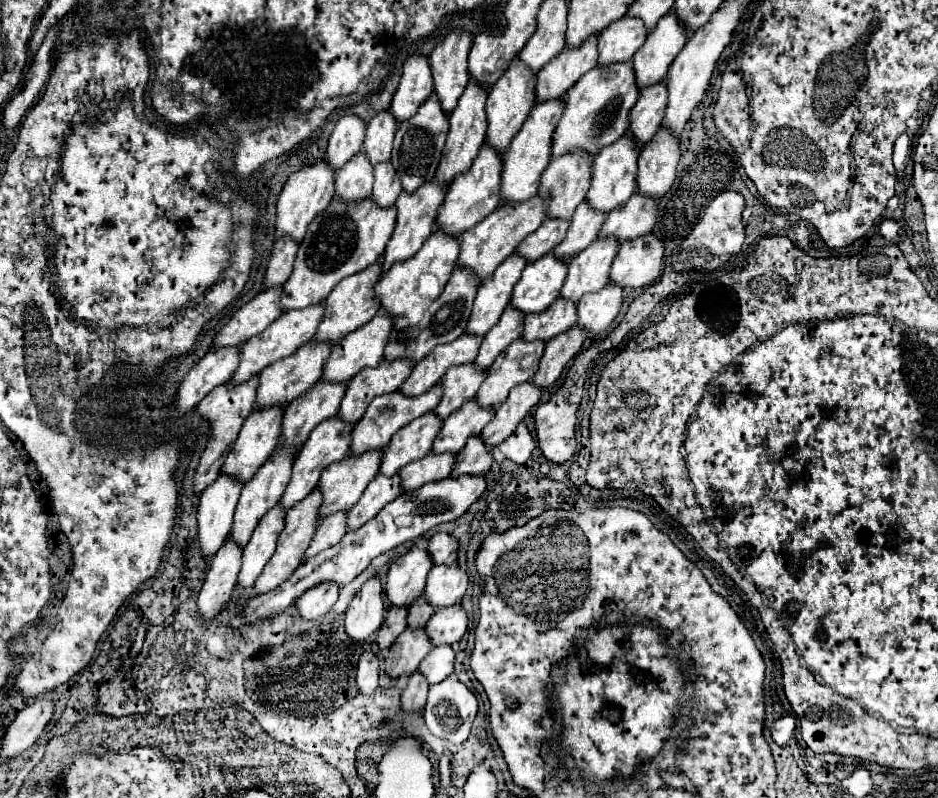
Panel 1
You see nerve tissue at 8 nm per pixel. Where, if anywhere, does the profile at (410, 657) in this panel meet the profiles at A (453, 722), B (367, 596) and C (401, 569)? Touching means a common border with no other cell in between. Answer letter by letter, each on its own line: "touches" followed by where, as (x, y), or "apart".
A: apart
B: apart
C: apart

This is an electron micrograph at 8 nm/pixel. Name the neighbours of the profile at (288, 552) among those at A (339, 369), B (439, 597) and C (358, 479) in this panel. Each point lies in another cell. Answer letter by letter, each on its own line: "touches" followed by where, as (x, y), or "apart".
A: apart
B: apart
C: touches (320, 503)

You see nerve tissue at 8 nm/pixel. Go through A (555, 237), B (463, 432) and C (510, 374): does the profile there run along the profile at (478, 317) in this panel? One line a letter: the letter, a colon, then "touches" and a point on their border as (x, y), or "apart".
A: touches (521, 257)
B: apart
C: apart

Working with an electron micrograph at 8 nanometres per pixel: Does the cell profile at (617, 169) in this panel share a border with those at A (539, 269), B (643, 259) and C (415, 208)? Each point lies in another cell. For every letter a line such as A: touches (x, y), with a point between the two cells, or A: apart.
A: apart
B: apart
C: apart

